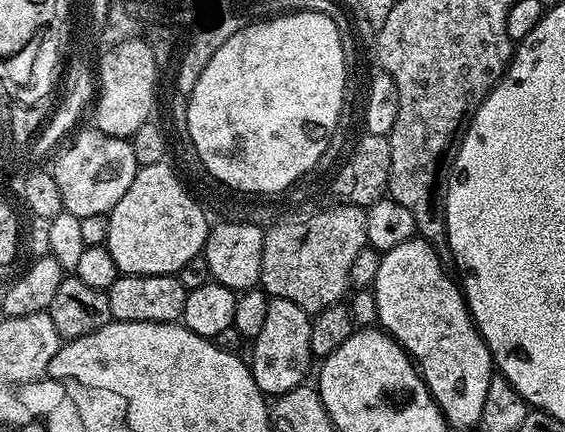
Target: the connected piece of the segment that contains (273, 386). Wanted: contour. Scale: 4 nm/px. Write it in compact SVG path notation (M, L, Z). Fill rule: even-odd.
M272 298L266 308L262 332L251 343L250 369L254 380L265 396L279 396L290 392L305 381L308 365L314 362L310 348L311 317L307 310L298 308L290 300Z

